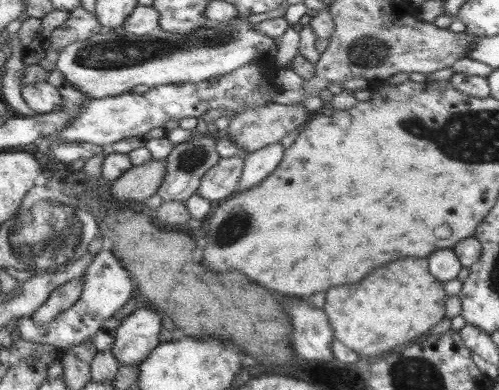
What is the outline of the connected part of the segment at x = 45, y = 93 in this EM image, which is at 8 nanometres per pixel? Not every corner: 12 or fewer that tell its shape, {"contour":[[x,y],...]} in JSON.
{"contour":[[45,80],[23,84],[25,103],[37,114],[63,109],[57,87]]}

